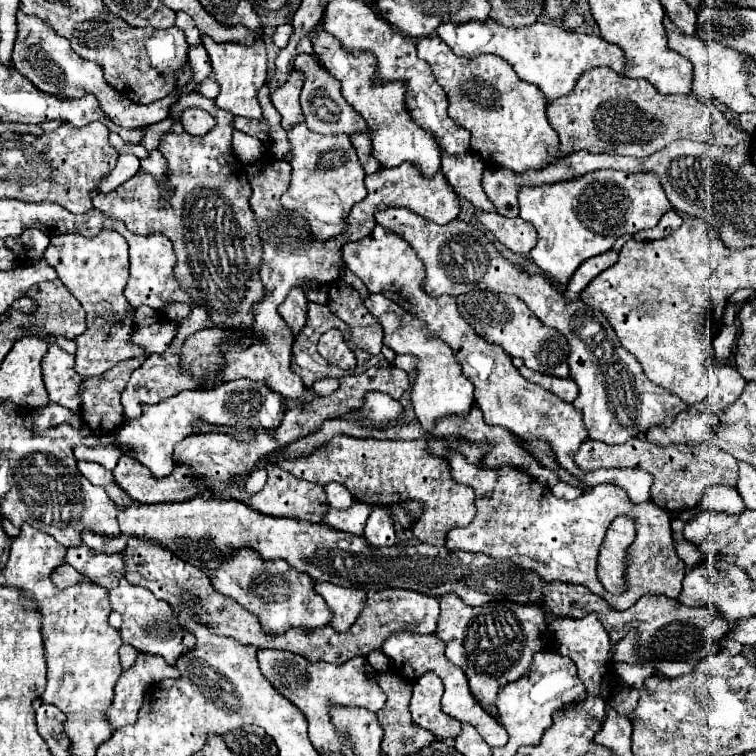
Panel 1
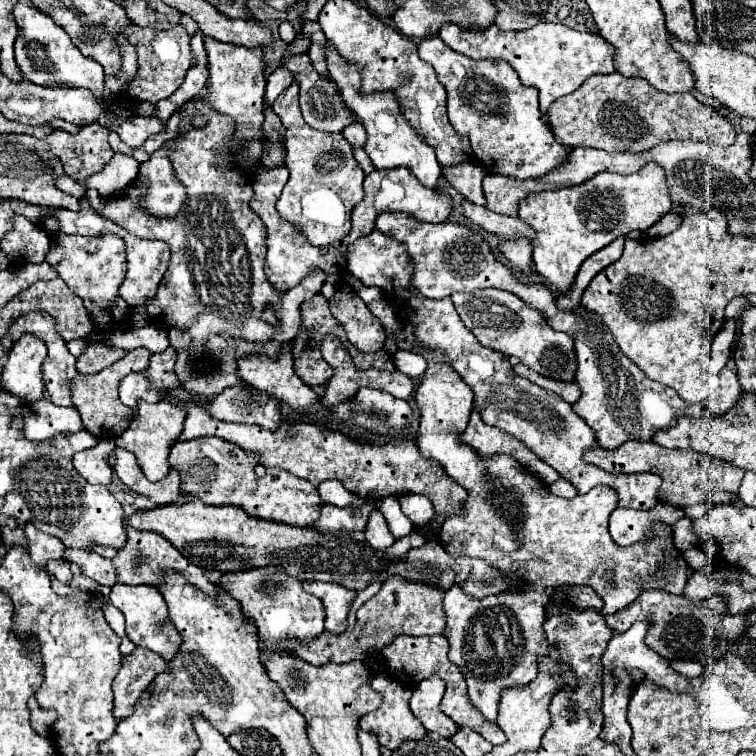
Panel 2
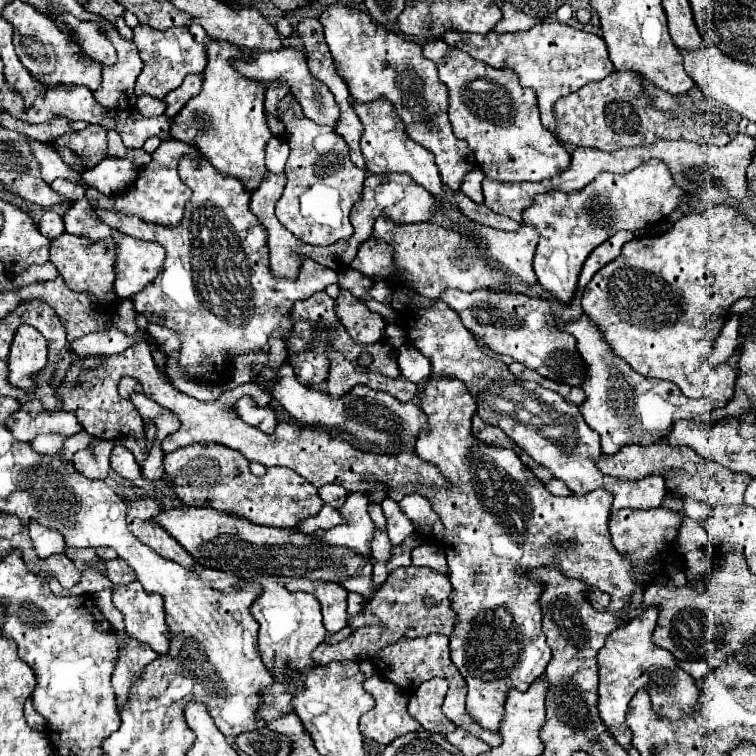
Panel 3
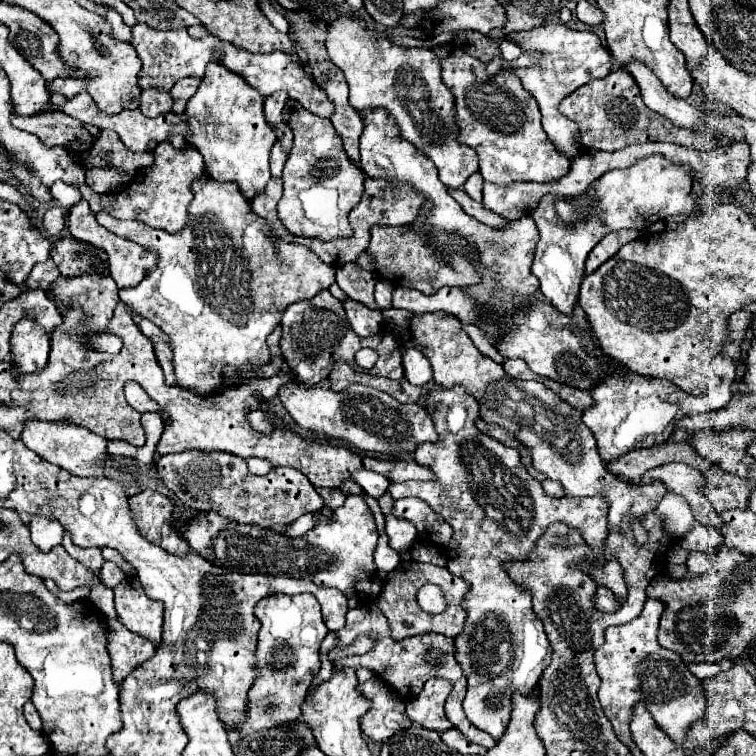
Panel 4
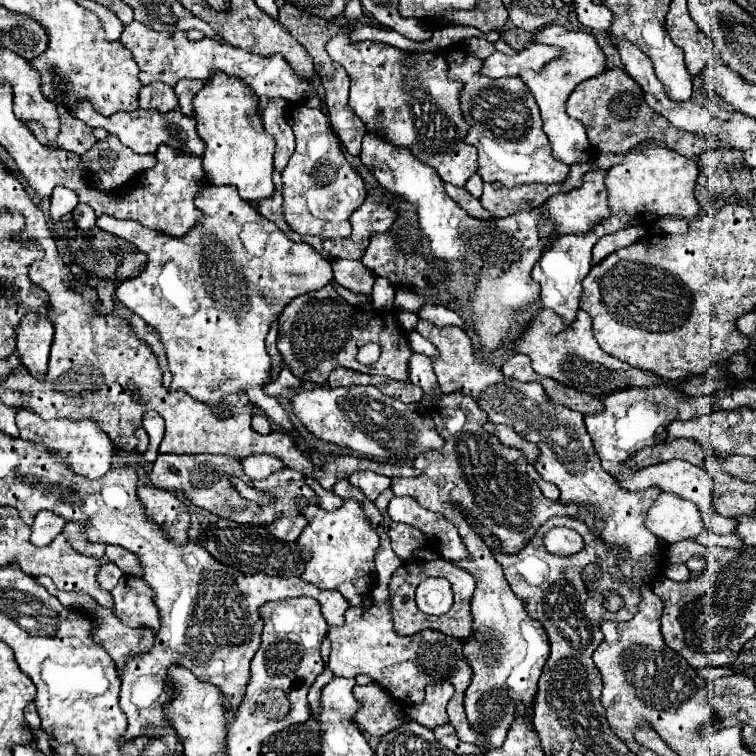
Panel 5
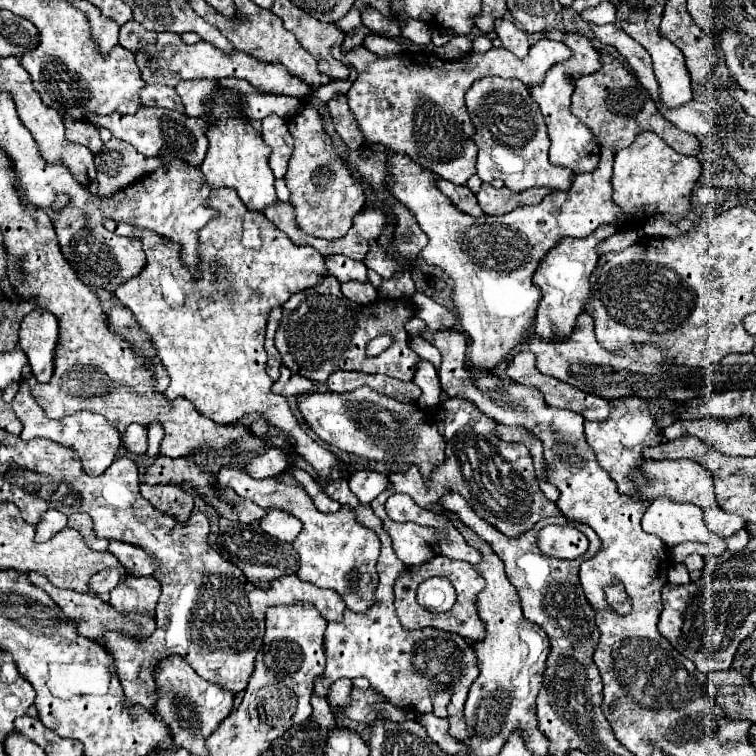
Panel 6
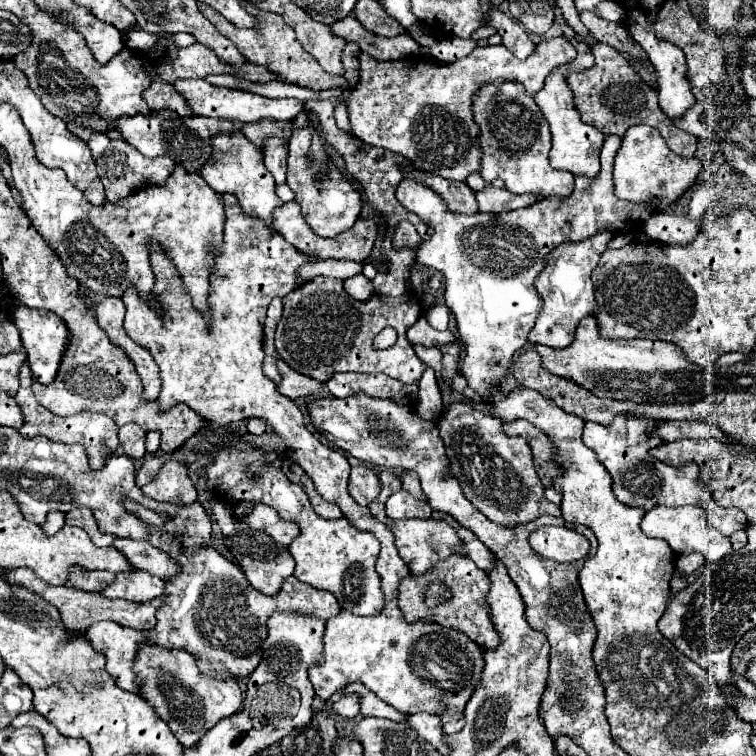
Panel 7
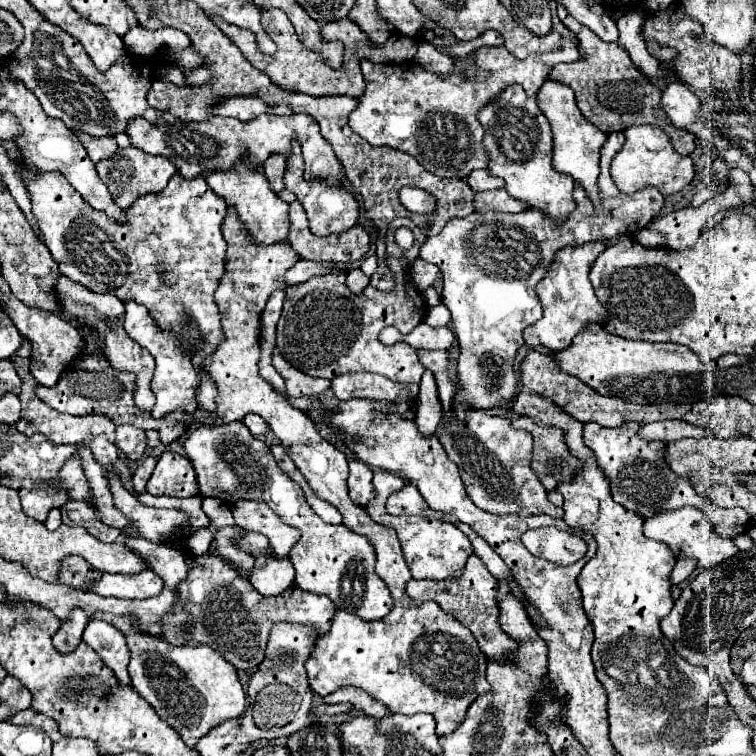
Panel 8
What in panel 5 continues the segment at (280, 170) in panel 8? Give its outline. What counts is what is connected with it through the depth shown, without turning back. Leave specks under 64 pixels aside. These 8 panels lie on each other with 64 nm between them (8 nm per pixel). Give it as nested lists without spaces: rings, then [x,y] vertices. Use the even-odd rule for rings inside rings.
[[[274,100],[272,104],[268,104],[268,108],[262,112],[262,122],[264,122],[264,130],[274,138],[276,142],[276,152],[274,152],[274,168],[278,172],[282,172],[288,164],[288,158],[294,152],[294,134],[292,128],[286,124],[284,120],[284,110],[280,110],[284,100]]]

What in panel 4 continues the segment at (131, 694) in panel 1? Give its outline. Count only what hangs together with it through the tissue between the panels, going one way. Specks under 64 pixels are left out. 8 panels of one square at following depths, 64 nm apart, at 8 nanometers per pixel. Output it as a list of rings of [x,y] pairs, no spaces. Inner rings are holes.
[[[106,618],[106,642],[108,654],[114,662],[114,680],[118,684],[122,684],[132,668],[154,656],[154,644],[144,636],[126,630],[126,626],[122,626],[118,620]]]

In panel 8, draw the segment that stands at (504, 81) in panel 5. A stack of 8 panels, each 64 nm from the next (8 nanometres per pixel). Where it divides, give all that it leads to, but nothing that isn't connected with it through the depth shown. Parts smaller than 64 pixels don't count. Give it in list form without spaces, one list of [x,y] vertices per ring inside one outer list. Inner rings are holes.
[[[510,86],[480,110],[478,120],[486,130],[484,146],[490,154],[488,168],[504,178],[506,192],[524,200],[528,208],[540,210],[556,224],[564,224],[576,208],[572,198],[574,180],[552,168],[552,132],[544,112],[538,108],[536,96],[526,96],[522,86]]]

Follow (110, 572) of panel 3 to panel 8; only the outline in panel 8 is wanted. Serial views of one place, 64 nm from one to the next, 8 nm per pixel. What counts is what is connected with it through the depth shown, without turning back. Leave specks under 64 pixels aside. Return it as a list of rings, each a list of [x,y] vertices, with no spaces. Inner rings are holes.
[[[66,556],[62,558],[56,582],[62,582],[72,588],[86,588],[86,584],[90,584],[90,580],[98,576],[100,572],[94,570],[90,564],[86,564],[86,560],[82,560],[80,556]]]

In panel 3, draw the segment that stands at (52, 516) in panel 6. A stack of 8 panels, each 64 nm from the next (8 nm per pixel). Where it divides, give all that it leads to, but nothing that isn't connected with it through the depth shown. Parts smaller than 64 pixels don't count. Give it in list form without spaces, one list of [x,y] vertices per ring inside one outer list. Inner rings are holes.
[[[30,520],[30,538],[34,542],[34,548],[36,548],[36,554],[40,558],[48,558],[52,554],[58,554],[58,552],[64,552],[64,540],[62,540],[62,534],[60,532],[54,532],[54,528],[46,528],[34,520]]]

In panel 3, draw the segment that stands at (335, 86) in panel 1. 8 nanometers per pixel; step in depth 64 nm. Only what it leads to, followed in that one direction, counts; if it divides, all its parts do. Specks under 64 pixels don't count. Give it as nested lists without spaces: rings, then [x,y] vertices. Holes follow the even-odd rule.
[[[282,48],[282,50],[276,50],[276,52],[258,52],[258,54],[248,56],[248,60],[244,60],[244,58],[234,58],[232,66],[234,66],[242,76],[246,76],[248,80],[254,80],[254,82],[258,82],[258,84],[264,84],[266,88],[268,88],[270,84],[274,84],[274,86],[278,86],[278,84],[280,84],[280,86],[288,86],[290,92],[292,92],[292,96],[300,102],[304,114],[306,114],[310,120],[314,120],[316,124],[328,124],[328,126],[334,126],[334,124],[336,124],[338,114],[340,114],[338,104],[334,102],[334,96],[332,96],[332,92],[326,88],[326,84],[318,82],[318,80],[310,74],[310,70],[308,70],[308,66],[306,66],[306,58],[304,58],[304,54],[302,54],[300,50]]]

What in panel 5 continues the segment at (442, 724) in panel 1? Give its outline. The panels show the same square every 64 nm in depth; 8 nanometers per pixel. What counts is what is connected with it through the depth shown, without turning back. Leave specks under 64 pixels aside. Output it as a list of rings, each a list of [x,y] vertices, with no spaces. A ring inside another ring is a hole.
[[[448,682],[442,684],[430,684],[426,686],[426,700],[420,706],[410,706],[406,708],[406,714],[410,716],[410,720],[416,720],[422,726],[438,726],[438,724],[446,724],[448,716],[446,716],[446,704],[452,698],[454,688]]]

